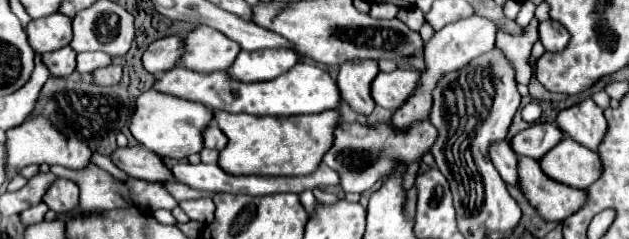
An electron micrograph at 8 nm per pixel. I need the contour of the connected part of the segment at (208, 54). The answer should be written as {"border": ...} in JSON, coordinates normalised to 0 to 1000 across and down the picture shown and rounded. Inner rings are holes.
{"border":[[[316,105],[294,155],[294,222],[285,272],[326,305],[355,297],[370,272],[380,213],[383,197],[351,130]]]}

